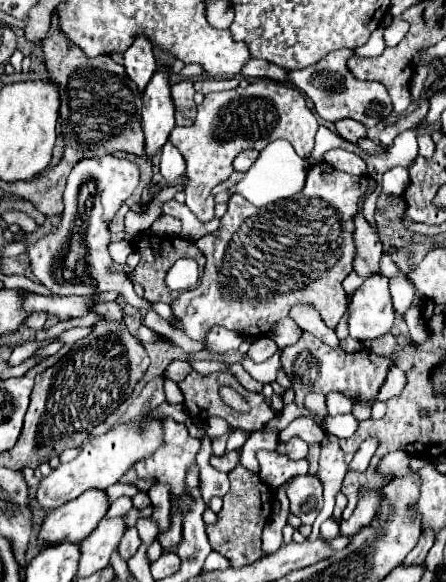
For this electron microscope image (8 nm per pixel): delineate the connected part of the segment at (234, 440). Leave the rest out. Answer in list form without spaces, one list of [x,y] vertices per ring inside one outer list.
[[[233,431],[233,433],[229,435],[229,441],[227,441],[227,451],[231,451],[231,449],[241,449],[243,443],[247,441],[247,437],[249,437],[247,431]]]

